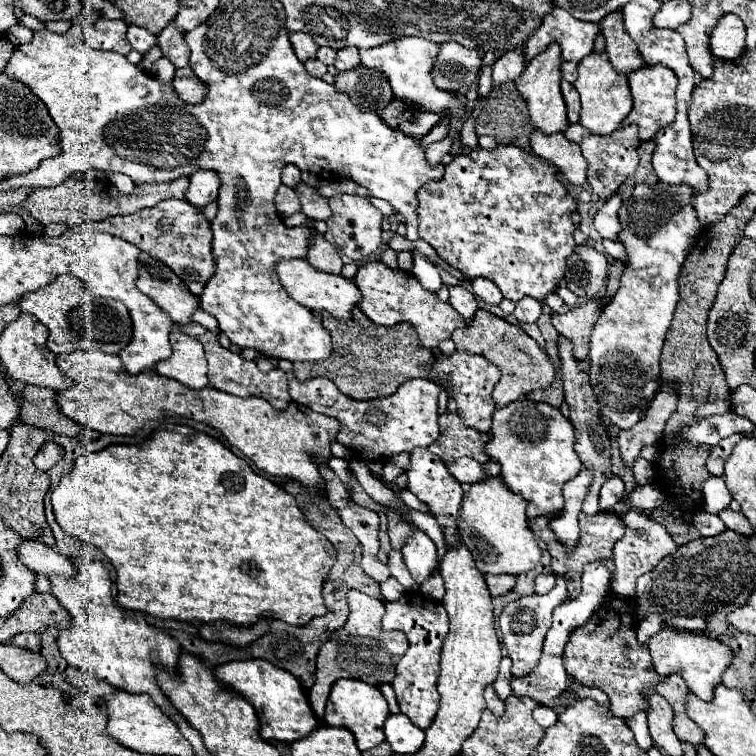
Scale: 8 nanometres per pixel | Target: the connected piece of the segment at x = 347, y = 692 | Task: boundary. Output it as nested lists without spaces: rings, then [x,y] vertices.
[[[342,678],[330,690],[324,722],[328,726],[348,728],[354,734],[358,748],[364,752],[364,750],[370,750],[370,748],[378,746],[384,740],[382,726],[384,726],[384,720],[388,718],[388,714],[390,714],[388,704],[386,704],[382,692],[376,686],[364,684],[362,680],[346,680],[346,678]]]

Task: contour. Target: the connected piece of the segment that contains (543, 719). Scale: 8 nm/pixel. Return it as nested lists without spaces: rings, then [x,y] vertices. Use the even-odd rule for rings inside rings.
[[[536,706],[532,716],[534,716],[536,724],[540,724],[542,728],[550,728],[558,720],[558,714],[554,712],[554,708],[548,708],[548,706]]]

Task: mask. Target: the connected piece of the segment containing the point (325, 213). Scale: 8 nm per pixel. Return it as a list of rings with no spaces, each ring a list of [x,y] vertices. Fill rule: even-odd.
[[[298,184],[294,188],[294,192],[300,198],[302,204],[302,212],[312,218],[312,220],[328,220],[332,216],[332,210],[328,208],[328,198],[320,196],[316,192],[316,186],[308,186],[308,184]]]

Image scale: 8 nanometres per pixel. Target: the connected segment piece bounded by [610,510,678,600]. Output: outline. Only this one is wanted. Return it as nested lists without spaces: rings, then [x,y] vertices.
[[[630,510],[622,516],[622,520],[626,524],[626,532],[614,546],[616,570],[614,570],[614,578],[610,580],[610,592],[614,596],[620,596],[622,600],[628,600],[636,594],[636,578],[650,572],[664,556],[674,554],[678,550],[678,546],[674,544],[670,534],[666,532],[666,528],[662,524],[650,520],[648,516],[644,516],[642,510]]]

